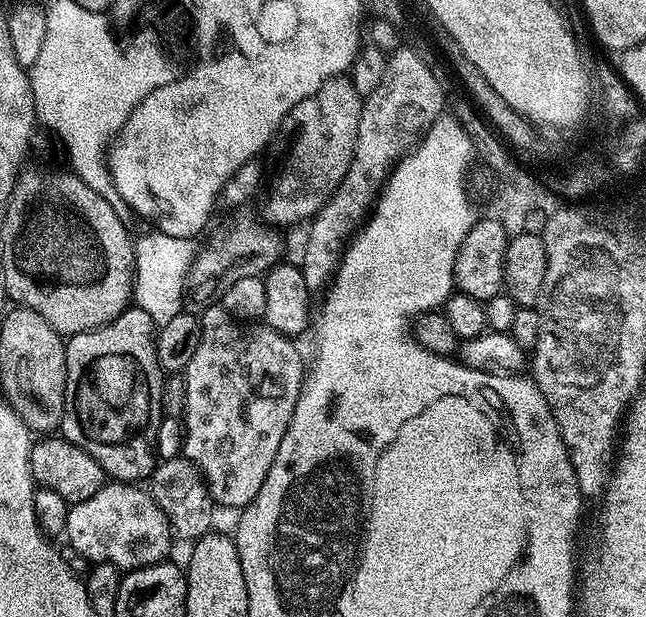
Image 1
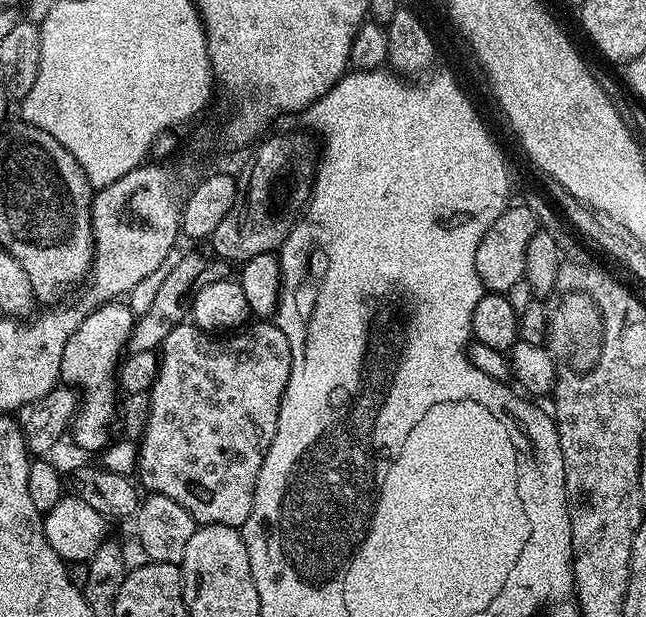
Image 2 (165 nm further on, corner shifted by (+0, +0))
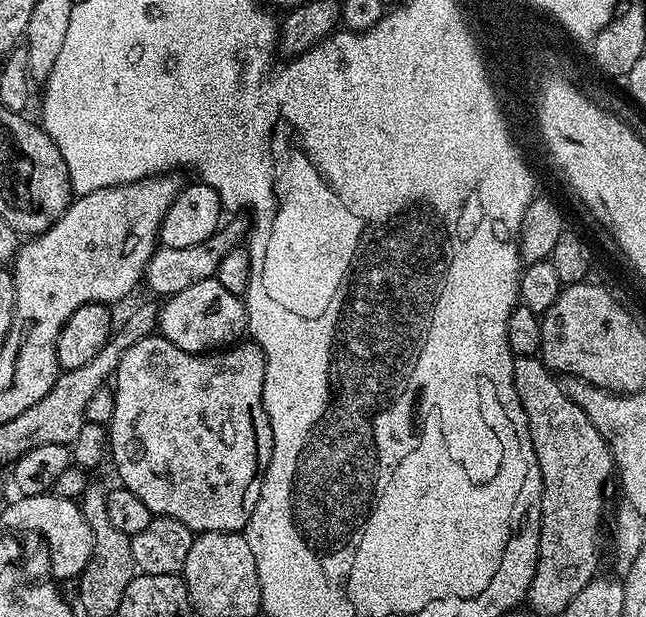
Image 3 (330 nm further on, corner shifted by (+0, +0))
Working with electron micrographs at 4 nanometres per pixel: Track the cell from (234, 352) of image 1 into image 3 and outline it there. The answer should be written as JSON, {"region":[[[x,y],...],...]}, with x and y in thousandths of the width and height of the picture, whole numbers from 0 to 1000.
{"region":[[[237,541],[207,554],[201,567],[189,574],[189,587],[183,587],[176,611],[176,677],[166,689],[166,724],[170,728],[170,746],[180,750],[180,765],[186,770],[184,783],[198,791],[220,814],[226,814],[237,838],[262,836],[280,843],[299,865],[313,862],[370,862],[376,864],[387,846],[387,833],[393,833],[393,820],[399,820],[399,807],[406,801],[406,781],[421,741],[421,692],[418,677],[409,663],[409,614],[412,613],[412,587],[409,571],[395,556],[367,556],[327,574],[291,572],[277,566],[251,545]]]}

